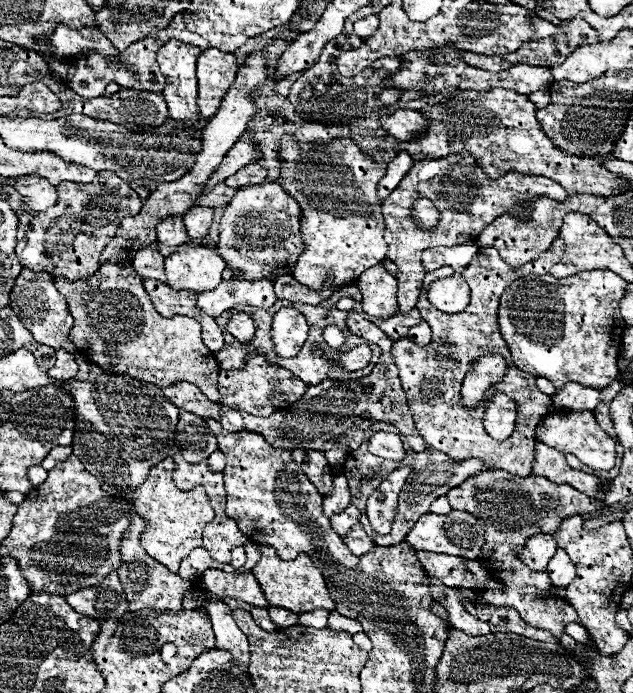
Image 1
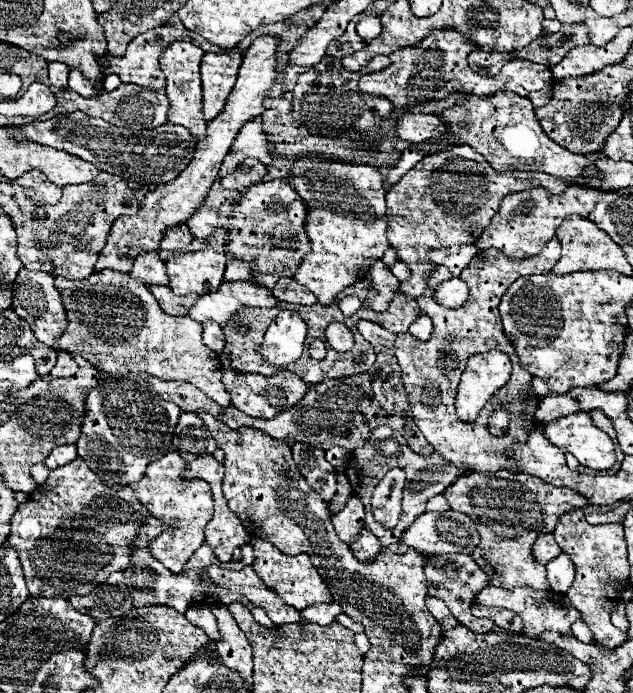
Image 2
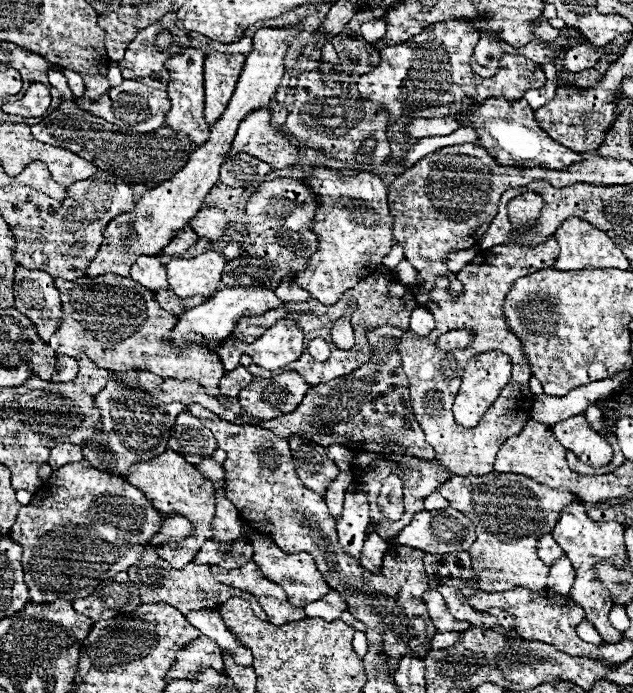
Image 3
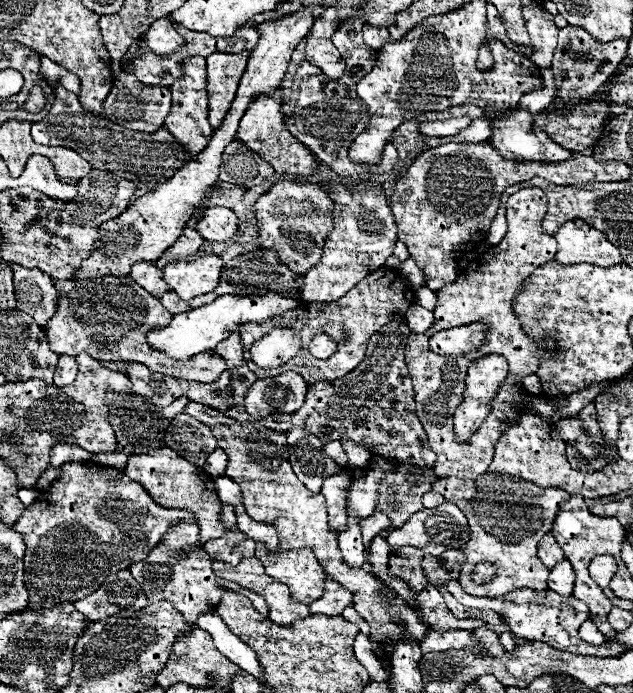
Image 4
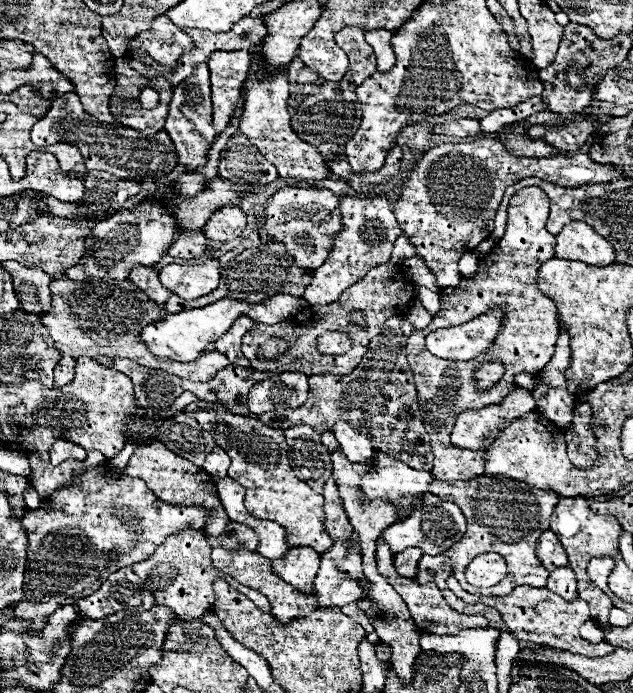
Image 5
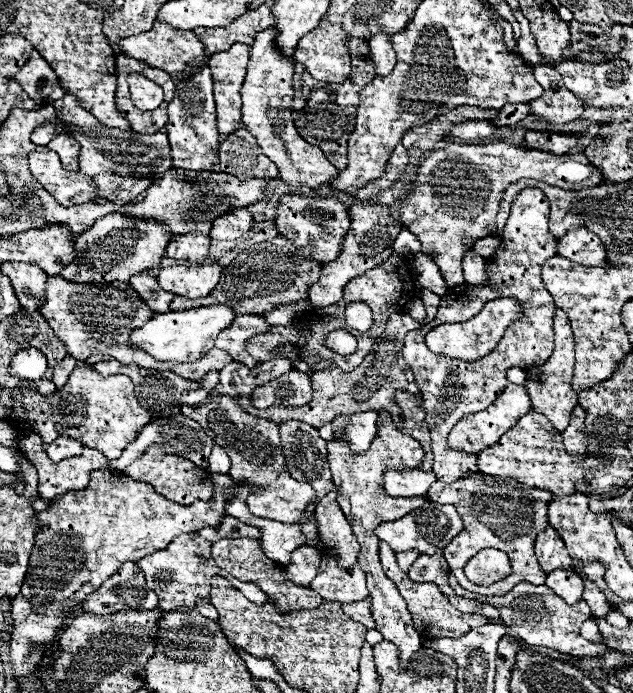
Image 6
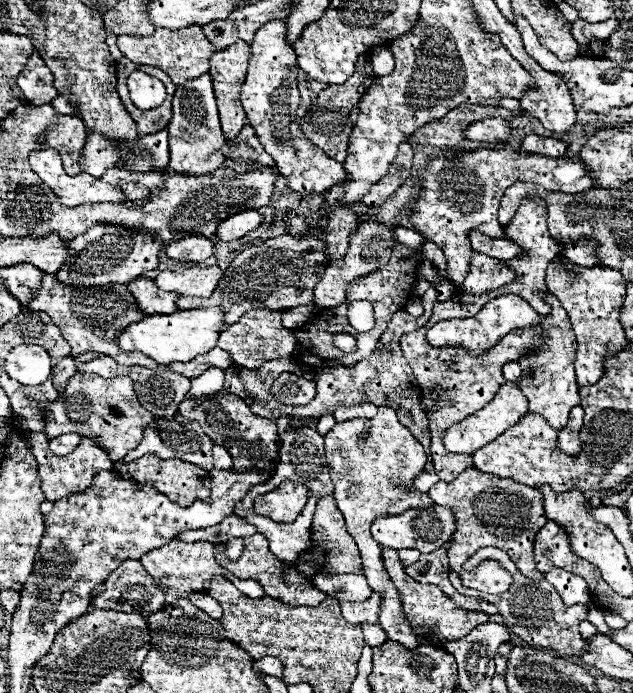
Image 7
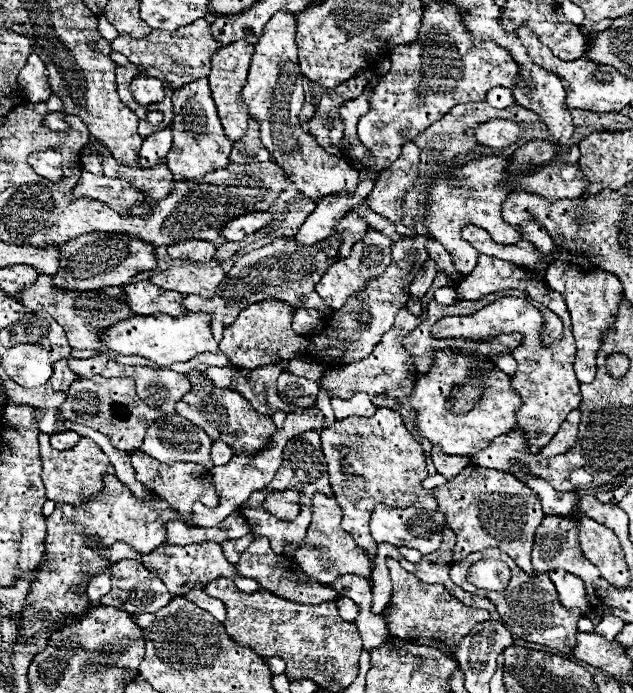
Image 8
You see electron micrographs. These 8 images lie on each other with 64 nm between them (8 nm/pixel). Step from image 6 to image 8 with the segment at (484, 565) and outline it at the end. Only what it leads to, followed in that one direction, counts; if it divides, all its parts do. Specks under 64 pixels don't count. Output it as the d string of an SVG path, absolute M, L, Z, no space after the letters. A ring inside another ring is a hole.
M486 548L482 552L474 552L470 556L466 556L466 560L462 560L462 564L454 564L450 568L450 578L454 584L458 584L460 588L464 588L470 594L478 594L484 596L488 600L492 600L496 604L496 610L502 614L502 622L510 628L510 632L514 632L516 636L520 636L526 642L536 642L536 644L544 644L550 648L556 648L560 652L572 652L572 648L576 646L576 634L578 634L578 620L584 616L582 610L578 608L562 608L562 604L556 606L556 588L554 584L550 584L550 578L546 574L542 576L526 576L516 564L514 560L510 560L510 556L506 556L506 552L498 550L498 548ZM484 558L496 558L508 564L512 578L506 590L502 592L488 592L488 590L480 590L476 586L472 586L466 580L466 572L470 570L472 564L476 564L478 560Z

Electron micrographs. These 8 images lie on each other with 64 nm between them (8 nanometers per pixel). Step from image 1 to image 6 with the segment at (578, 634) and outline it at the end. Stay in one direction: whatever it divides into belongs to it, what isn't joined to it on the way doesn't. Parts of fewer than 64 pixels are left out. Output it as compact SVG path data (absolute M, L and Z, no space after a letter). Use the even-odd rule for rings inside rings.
M586 620L580 626L580 634L582 634L582 638L586 638L590 642L600 642L602 640L602 634L600 634L600 630L598 630L598 626L596 626L594 620Z

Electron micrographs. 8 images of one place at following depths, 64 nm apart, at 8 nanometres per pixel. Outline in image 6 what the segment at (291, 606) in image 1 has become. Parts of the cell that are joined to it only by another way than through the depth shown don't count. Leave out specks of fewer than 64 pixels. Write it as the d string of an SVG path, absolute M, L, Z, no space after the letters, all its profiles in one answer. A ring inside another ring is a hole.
M312 546L296 548L290 562L286 566L282 566L282 572L290 582L306 588L306 586L310 586L310 580L314 580L316 572L318 572L320 556L322 556L322 552L318 548L312 548Z

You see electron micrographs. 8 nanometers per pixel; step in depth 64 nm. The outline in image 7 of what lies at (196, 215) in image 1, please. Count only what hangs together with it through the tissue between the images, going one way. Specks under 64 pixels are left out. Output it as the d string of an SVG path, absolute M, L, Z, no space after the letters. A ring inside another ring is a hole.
M240 212L238 216L230 216L222 224L218 224L216 238L218 240L224 240L224 242L238 240L244 234L248 234L250 230L258 228L260 222L262 222L262 216L258 212Z

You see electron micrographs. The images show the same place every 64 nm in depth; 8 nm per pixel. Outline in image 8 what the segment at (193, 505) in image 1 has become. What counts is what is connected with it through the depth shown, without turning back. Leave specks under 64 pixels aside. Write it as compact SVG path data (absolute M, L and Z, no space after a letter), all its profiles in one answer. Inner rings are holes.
M134 452L132 454L132 468L136 472L136 478L154 494L162 496L166 502L170 502L184 518L190 518L190 510L194 502L202 502L210 508L214 508L218 504L218 496L214 490L214 482L212 482L212 474L210 470L198 466L198 464L190 464L190 462L168 462L162 464L156 458L142 454L142 452Z

